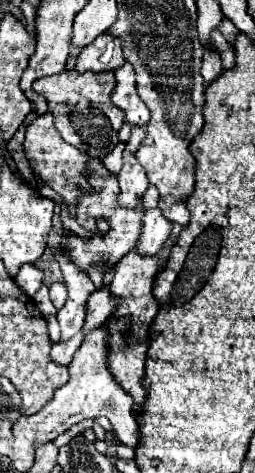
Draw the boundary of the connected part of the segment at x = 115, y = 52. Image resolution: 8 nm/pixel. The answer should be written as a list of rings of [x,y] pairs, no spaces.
[[[100,34],[92,44],[84,46],[76,58],[76,72],[116,70],[124,64],[122,40],[112,34]]]

